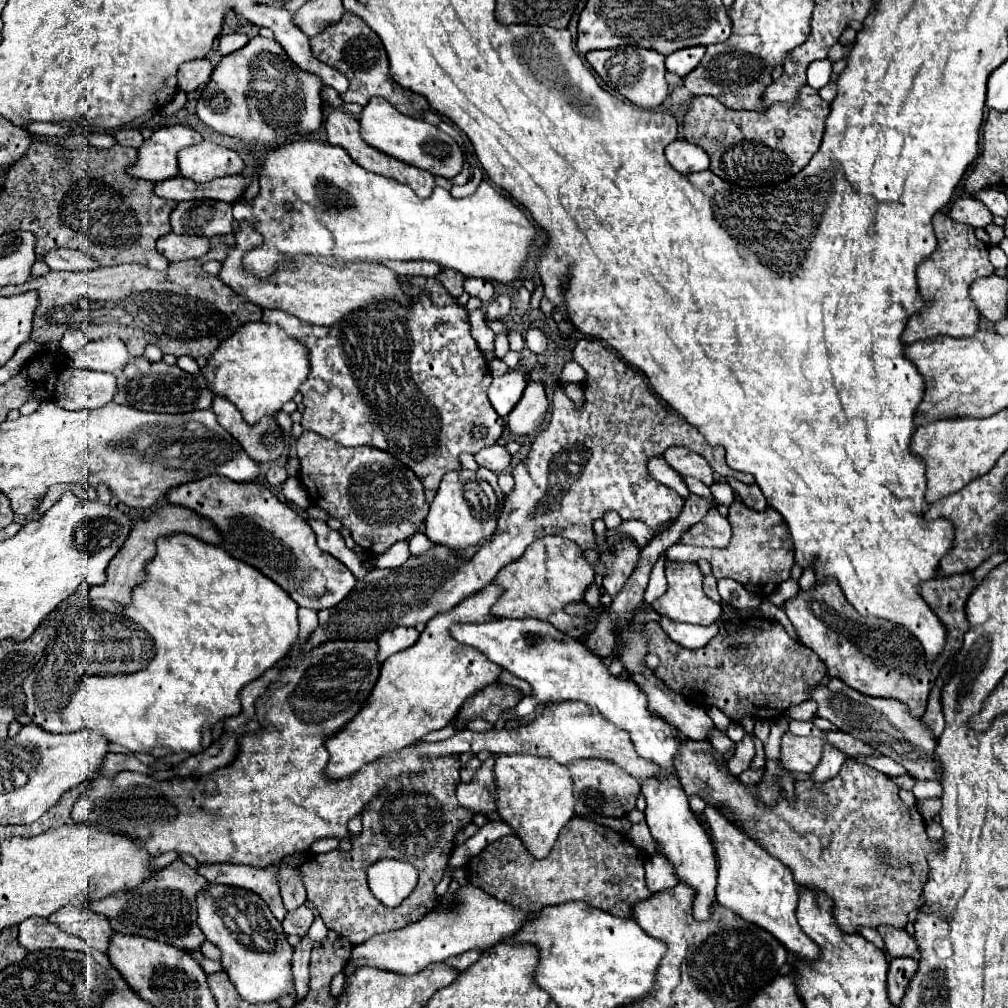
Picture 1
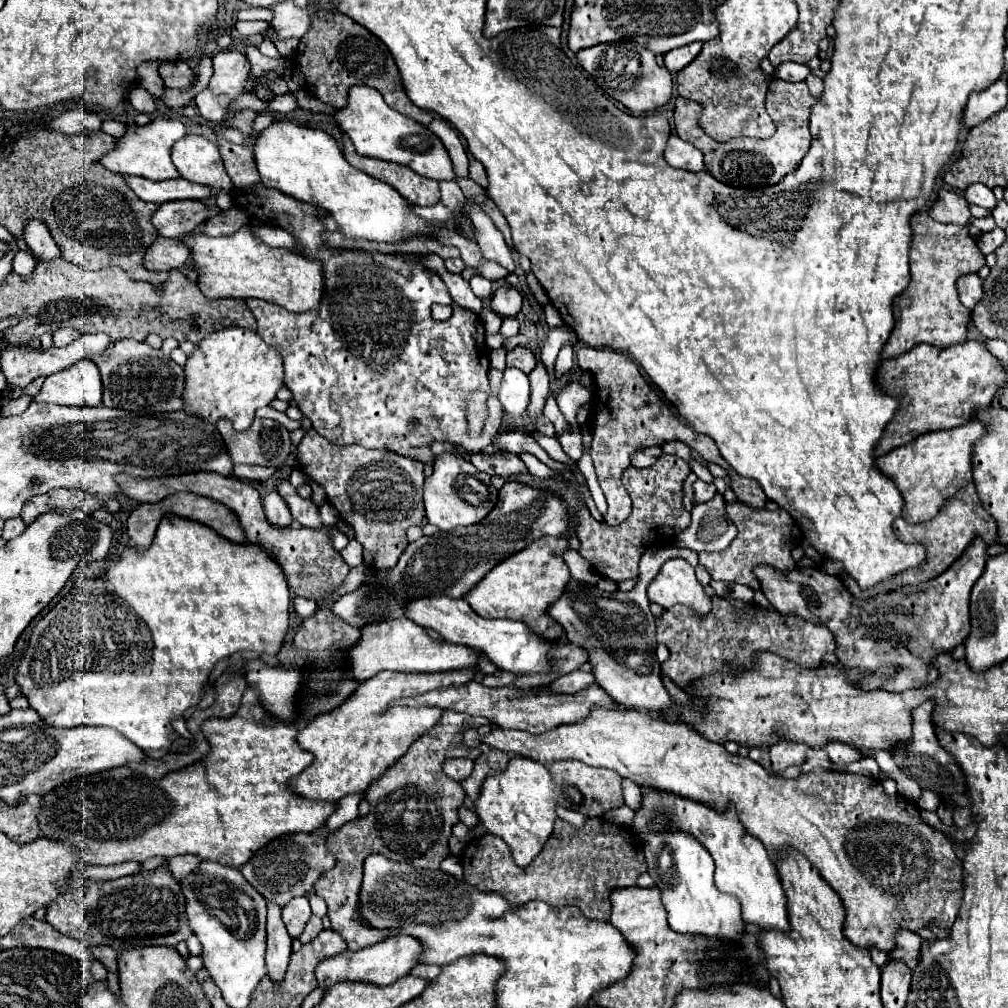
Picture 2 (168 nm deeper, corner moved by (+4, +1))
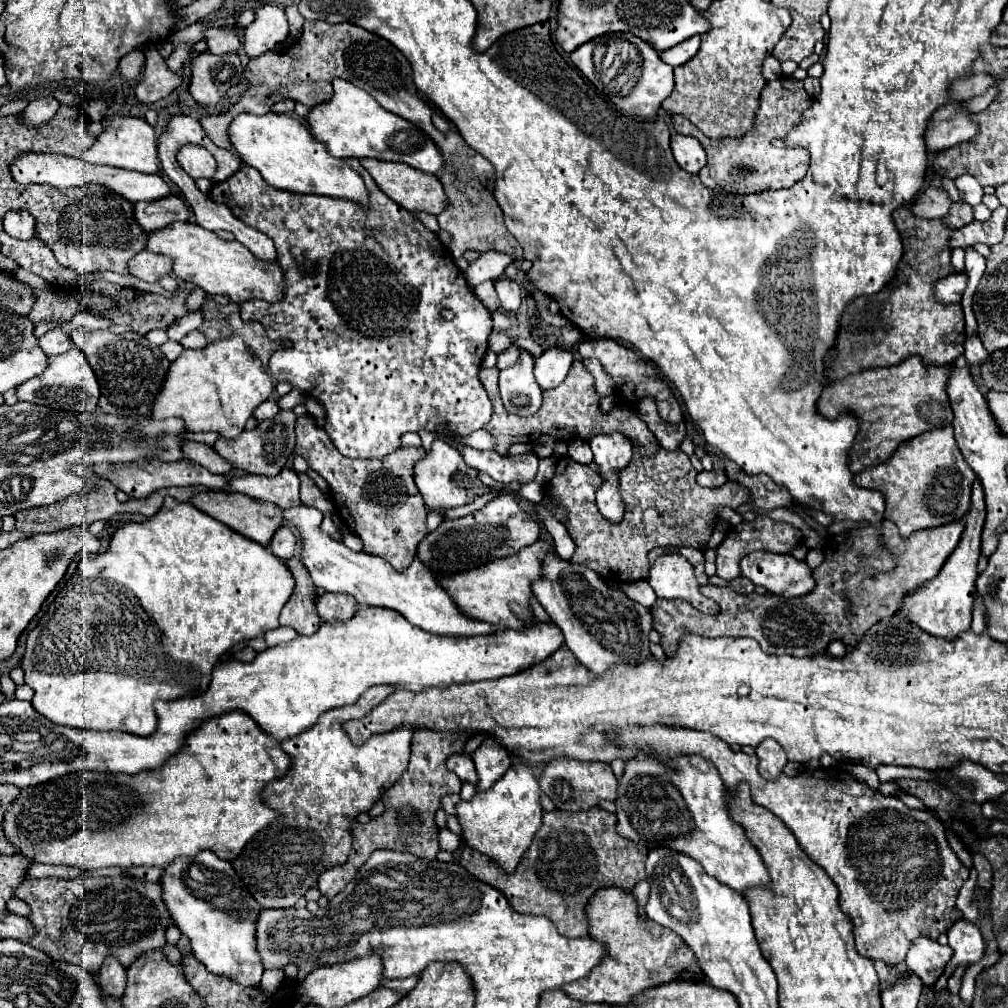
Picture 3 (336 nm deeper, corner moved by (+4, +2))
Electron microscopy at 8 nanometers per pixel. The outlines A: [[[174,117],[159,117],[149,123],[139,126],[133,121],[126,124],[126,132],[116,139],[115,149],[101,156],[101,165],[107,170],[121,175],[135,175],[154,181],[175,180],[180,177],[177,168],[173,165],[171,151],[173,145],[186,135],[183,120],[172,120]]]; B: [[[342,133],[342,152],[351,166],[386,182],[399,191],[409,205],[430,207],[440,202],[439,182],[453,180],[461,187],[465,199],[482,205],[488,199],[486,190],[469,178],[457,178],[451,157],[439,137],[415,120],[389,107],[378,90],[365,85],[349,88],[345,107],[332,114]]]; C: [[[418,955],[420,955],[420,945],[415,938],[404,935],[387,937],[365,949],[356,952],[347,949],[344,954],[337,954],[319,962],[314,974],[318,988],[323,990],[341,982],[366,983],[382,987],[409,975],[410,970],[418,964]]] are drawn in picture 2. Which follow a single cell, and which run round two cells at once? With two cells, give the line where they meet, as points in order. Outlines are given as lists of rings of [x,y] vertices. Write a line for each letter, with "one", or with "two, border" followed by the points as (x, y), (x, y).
A: one
B: two, border (343, 135), (360, 155), (408, 165), (421, 175), (435, 179), (438, 182)
C: one

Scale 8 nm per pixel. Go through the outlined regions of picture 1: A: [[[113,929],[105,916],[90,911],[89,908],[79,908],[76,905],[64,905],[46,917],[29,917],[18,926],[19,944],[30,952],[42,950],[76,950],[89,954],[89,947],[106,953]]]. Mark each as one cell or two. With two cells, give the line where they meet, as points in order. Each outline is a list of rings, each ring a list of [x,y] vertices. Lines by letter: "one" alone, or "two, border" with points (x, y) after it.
A: two, border (48, 920), (64, 932), (81, 938), (89, 946)

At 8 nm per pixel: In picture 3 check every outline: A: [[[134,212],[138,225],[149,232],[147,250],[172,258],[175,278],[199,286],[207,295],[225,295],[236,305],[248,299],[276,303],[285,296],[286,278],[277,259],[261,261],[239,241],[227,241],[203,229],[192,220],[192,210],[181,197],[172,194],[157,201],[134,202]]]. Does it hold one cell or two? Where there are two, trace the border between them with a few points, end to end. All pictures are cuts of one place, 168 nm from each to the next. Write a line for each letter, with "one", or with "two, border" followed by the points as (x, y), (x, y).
A: two, border (191, 220), (175, 221), (163, 228), (149, 232)

